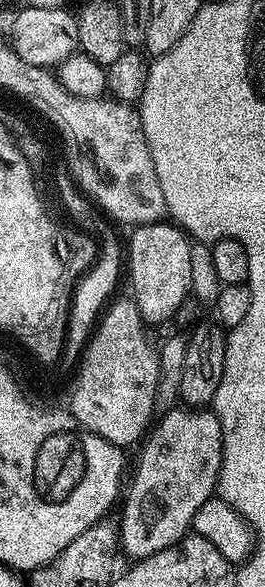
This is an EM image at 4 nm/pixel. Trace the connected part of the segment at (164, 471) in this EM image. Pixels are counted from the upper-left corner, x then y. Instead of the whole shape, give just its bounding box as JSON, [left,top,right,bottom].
[118,407,224,559]

